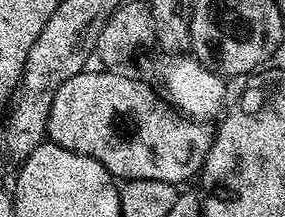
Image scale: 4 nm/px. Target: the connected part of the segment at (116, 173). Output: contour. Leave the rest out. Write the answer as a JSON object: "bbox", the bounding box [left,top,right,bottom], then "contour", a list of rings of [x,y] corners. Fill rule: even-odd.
{"bbox":[46,71,212,186],"contour":[[[84,71],[58,87],[46,132],[50,144],[97,159],[97,163],[105,166],[115,179],[157,179],[178,186],[179,181],[189,180],[194,173],[196,176],[202,170],[211,146],[212,126],[180,115],[158,92],[155,94],[145,82],[135,77],[126,77],[123,71],[103,72],[107,73]]]}

